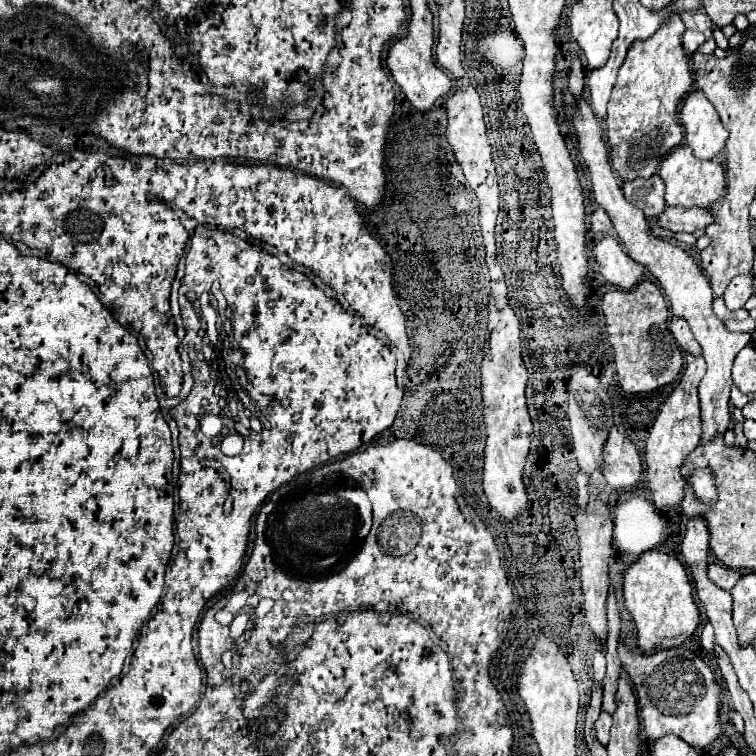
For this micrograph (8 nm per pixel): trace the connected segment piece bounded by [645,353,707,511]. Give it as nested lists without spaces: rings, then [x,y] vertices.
[[[685,353],[685,371],[681,381],[677,383],[677,387],[673,389],[673,393],[669,395],[669,399],[665,401],[657,421],[653,423],[651,431],[649,431],[649,439],[645,443],[645,477],[647,477],[647,485],[651,489],[653,495],[653,505],[663,511],[667,507],[673,507],[677,503],[681,503],[683,499],[683,487],[685,481],[679,475],[679,469],[685,461],[685,457],[691,453],[691,449],[695,449],[701,441],[701,419],[699,419],[699,395],[697,395],[697,387],[705,375],[705,363],[703,357],[693,357],[689,353]]]

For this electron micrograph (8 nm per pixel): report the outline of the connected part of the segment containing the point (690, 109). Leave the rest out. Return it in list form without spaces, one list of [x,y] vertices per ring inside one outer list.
[[[693,91],[685,97],[679,123],[685,131],[685,143],[699,159],[713,159],[725,149],[727,129],[723,127],[715,107],[705,99],[701,91]]]

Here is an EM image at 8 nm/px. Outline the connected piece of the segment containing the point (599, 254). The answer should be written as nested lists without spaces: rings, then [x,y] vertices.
[[[603,237],[593,249],[593,259],[595,269],[605,277],[605,281],[619,285],[621,289],[631,289],[645,273],[643,265],[635,263],[615,237]]]

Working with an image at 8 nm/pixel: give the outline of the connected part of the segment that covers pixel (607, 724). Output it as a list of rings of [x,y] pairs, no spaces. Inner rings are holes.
[[[601,713],[601,717],[597,719],[597,725],[595,725],[597,739],[599,739],[601,745],[607,745],[609,743],[609,729],[611,729],[611,715]]]

